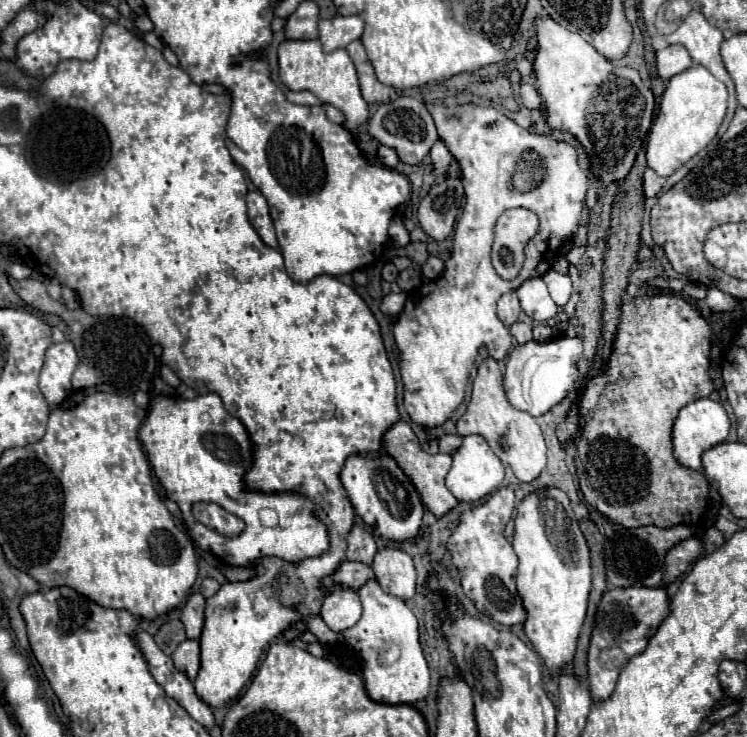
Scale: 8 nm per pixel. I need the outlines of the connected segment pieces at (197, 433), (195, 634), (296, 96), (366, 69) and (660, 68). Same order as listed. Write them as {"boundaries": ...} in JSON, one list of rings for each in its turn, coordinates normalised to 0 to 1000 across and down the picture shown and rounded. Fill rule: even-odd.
{"boundaries":[[[[290,533],[261,541],[207,539],[186,582],[186,596],[224,674],[240,685],[256,729],[272,748],[290,753],[296,764],[336,772],[352,756],[373,756],[400,767],[406,758],[440,748],[440,718],[427,704],[422,682],[411,672],[400,666],[352,669],[328,658],[328,645],[339,628],[339,598],[328,577],[301,558]],[[264,680],[296,685],[328,707],[328,720],[315,729],[299,729],[266,708],[258,712],[256,688]]],[[[258,805],[245,829],[242,829],[242,843],[248,845],[248,856],[253,867],[266,867],[274,845],[274,810],[269,805]]],[[[387,123],[387,126],[384,126],[384,134],[392,137],[392,140],[398,140],[398,142],[435,142],[430,134],[424,134],[424,132],[422,132],[419,126],[414,126],[414,123],[400,123],[400,126]]],[[[481,53],[465,61],[465,72],[475,85],[481,113],[483,113],[483,129],[494,142],[497,140],[521,140],[521,137],[526,137],[531,132],[529,121],[523,121],[523,118],[505,110],[499,88],[494,85],[494,80],[489,75],[489,64],[486,64],[486,58]]],[[[896,61],[880,69],[880,99],[885,107],[893,110],[922,91],[925,91],[925,77],[914,61]]]]}

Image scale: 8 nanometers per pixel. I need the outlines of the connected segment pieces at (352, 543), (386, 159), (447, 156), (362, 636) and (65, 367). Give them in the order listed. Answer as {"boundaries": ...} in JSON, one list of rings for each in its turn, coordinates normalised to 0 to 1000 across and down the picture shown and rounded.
{"boundaries":[[[[473,712],[465,723],[465,758],[497,767],[502,753],[502,731],[486,712]]],[[[507,199],[507,216],[510,216],[510,221],[513,224],[518,224],[518,227],[529,227],[531,221],[534,221],[534,216],[531,216],[531,208],[523,202],[523,199]]],[[[585,191],[582,197],[580,197],[580,202],[577,202],[577,216],[580,216],[580,221],[582,221],[582,235],[585,237],[593,237],[596,232],[598,232],[598,227],[601,227],[601,221],[604,221],[604,205],[596,199],[596,194],[593,191]]],[[[494,786],[483,799],[486,837],[475,851],[459,859],[465,875],[486,891],[486,924],[494,946],[507,954],[558,954],[574,940],[574,905],[561,875],[561,851],[545,818],[510,799],[502,786]]],[[[95,463],[74,465],[63,474],[60,493],[52,512],[52,528],[66,550],[66,555],[76,555],[84,550],[84,541],[98,531],[95,509],[106,493],[103,476]]]]}

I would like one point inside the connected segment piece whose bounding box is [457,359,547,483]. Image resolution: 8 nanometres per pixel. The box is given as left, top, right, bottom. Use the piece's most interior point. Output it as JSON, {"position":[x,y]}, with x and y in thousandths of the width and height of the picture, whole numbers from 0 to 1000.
{"position":[689,594]}

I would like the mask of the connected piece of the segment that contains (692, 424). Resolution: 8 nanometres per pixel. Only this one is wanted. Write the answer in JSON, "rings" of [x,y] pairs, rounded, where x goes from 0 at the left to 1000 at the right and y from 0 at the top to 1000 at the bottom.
{"rings":[[[933,541],[922,550],[917,550],[901,577],[901,612],[909,628],[938,639],[938,615],[960,601],[968,601],[971,593],[976,590],[979,571],[971,558],[971,552],[963,544],[954,541]]]}

